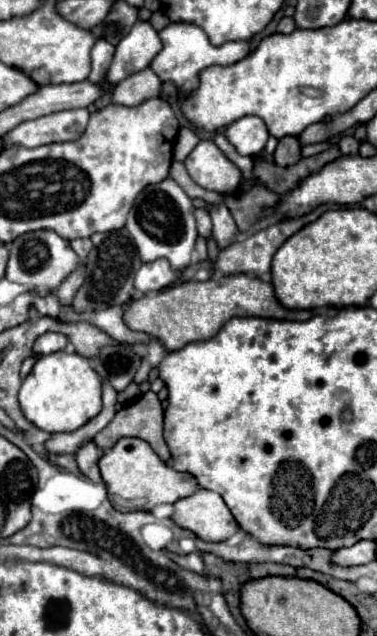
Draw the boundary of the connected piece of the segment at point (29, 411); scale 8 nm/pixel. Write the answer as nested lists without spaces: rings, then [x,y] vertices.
[[[55,352],[47,356],[39,356],[35,362],[31,374],[23,380],[23,386],[19,390],[19,404],[23,416],[35,424],[37,428],[55,434],[55,432],[73,432],[87,424],[91,418],[95,418],[101,412],[101,380],[97,372],[89,366],[89,360],[79,356],[79,354],[65,354],[65,352]]]

